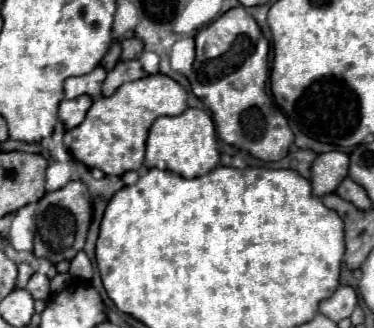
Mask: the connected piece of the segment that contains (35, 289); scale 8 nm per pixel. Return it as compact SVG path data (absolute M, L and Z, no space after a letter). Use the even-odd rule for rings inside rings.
M36 272L32 278L30 278L30 284L26 284L26 290L32 294L32 298L38 298L38 300L48 300L50 298L50 280Z

